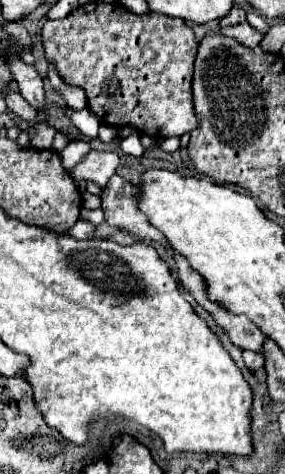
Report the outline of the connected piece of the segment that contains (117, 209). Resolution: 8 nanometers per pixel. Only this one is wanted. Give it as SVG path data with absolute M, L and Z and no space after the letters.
M113 175L111 181L101 191L101 209L105 213L105 221L117 229L129 229L135 237L149 237L159 241L161 245L169 247L163 233L157 231L149 221L147 215L141 213L137 207L137 191L131 183L125 183L119 175Z

